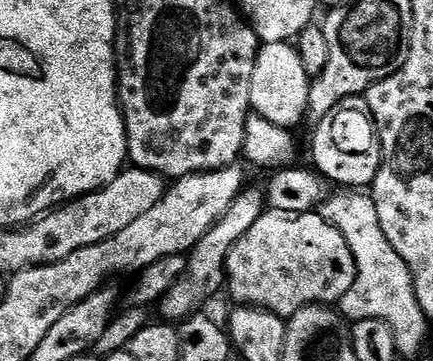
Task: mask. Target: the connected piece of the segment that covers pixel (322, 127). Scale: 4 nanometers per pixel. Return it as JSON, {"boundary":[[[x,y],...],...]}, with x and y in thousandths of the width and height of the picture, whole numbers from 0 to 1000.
{"boundary":[[[792,291],[762,319],[732,332],[725,363],[725,452],[737,485],[764,510],[792,507],[799,524],[845,524],[882,465],[882,393],[873,388],[855,310],[843,294]]]}

